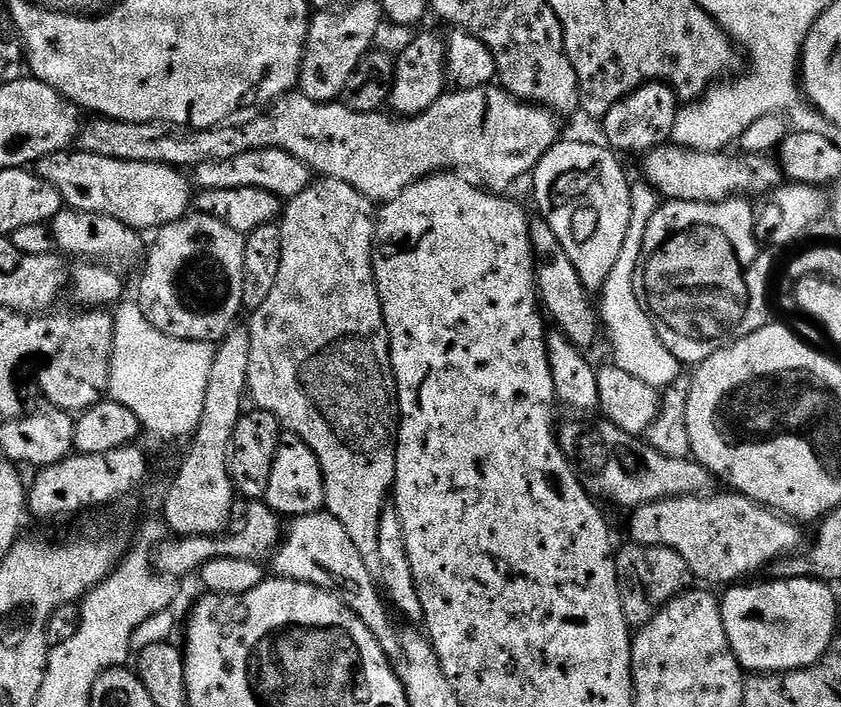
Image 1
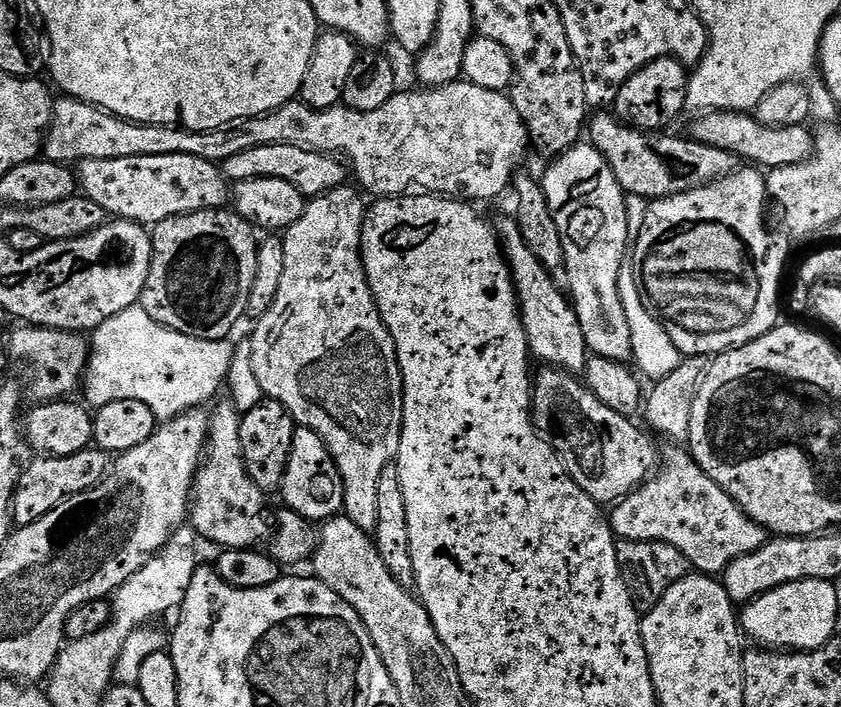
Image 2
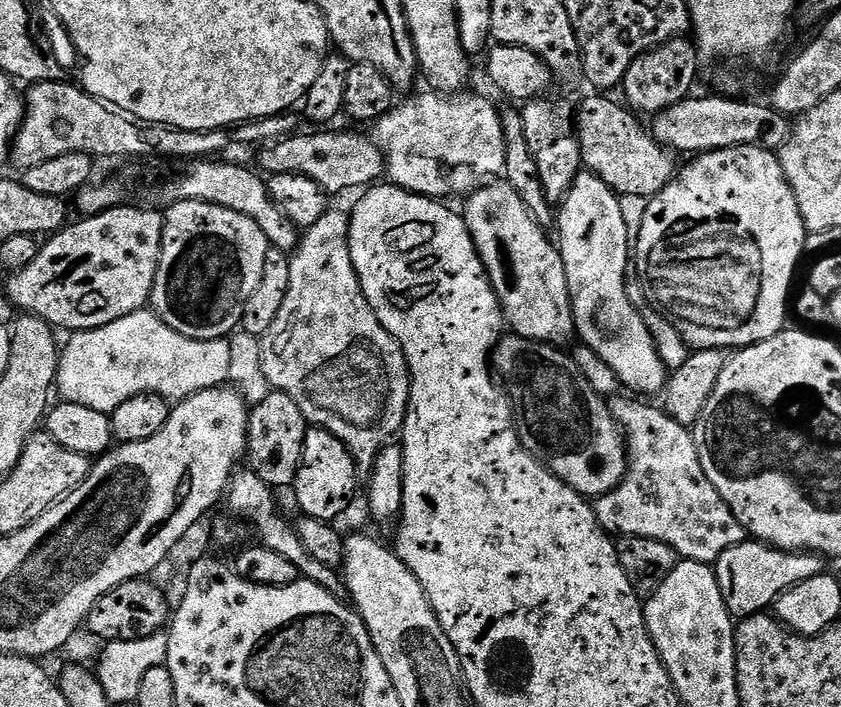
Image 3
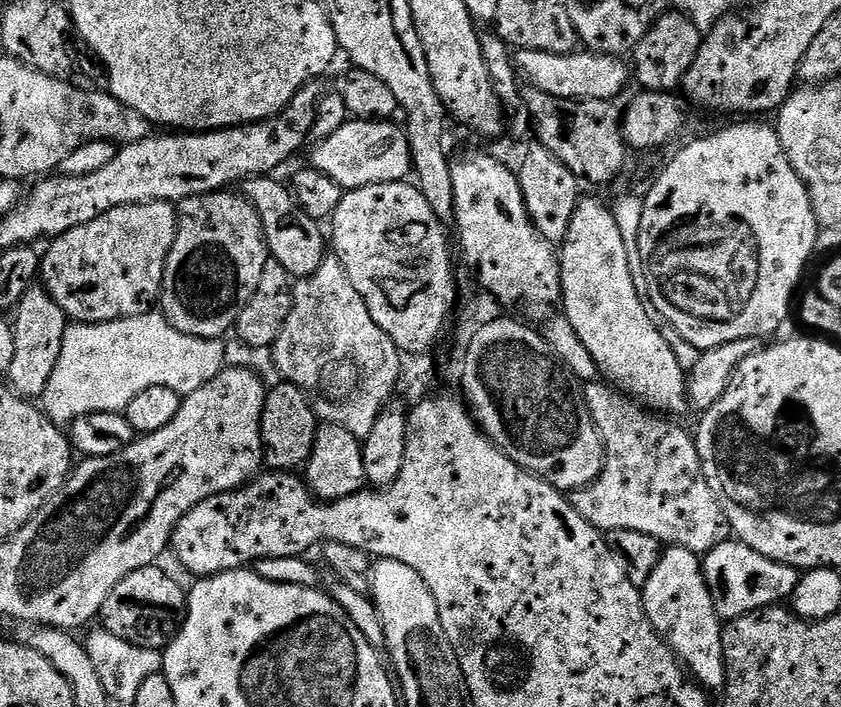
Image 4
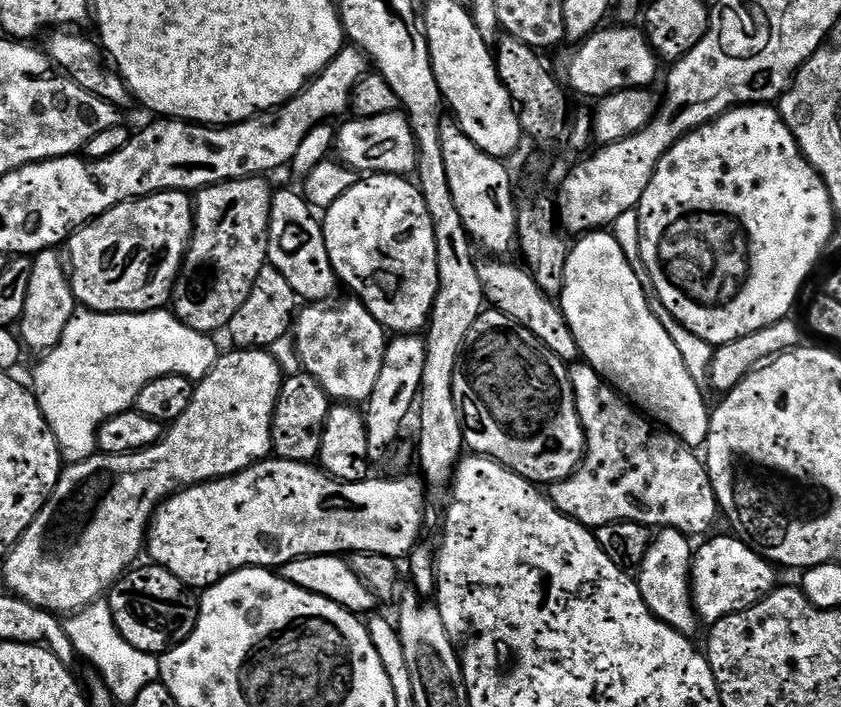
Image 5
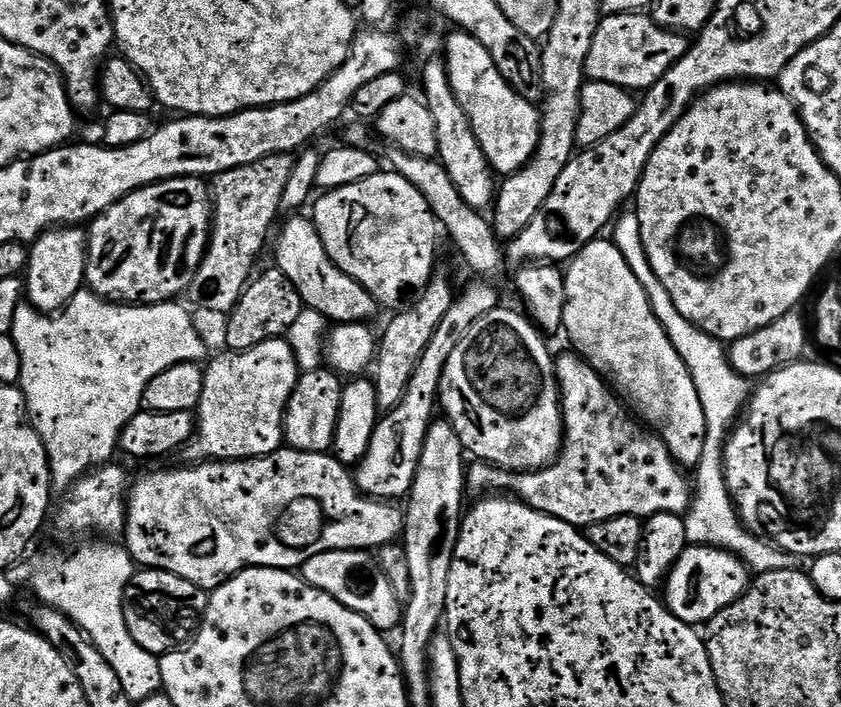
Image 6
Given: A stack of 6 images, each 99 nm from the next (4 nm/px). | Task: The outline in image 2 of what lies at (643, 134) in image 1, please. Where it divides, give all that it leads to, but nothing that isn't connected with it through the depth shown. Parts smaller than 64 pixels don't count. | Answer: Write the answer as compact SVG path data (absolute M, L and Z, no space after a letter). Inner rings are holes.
M663 56L635 72L618 90L614 114L624 124L639 128L642 132L659 133L667 124L672 124L685 111L686 90L688 89L689 69L673 56Z

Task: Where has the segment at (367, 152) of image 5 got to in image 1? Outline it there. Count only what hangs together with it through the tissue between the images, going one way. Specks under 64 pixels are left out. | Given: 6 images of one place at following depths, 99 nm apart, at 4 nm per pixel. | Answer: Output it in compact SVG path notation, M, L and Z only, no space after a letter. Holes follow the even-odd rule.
M277 148L250 150L246 154L238 154L238 158L197 164L194 169L195 183L201 189L238 190L242 186L254 186L260 190L270 190L284 202L302 194L302 190L306 190L313 179L314 173L311 168L307 168L301 160L294 158L294 154Z

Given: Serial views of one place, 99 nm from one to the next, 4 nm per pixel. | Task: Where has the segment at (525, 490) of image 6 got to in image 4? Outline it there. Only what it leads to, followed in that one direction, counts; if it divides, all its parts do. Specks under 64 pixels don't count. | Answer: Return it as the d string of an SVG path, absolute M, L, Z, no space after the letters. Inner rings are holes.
M588 382L583 389L586 406L604 443L604 469L593 484L571 493L574 510L601 533L639 530L641 534L650 534L650 538L658 538L661 545L685 548L697 554L706 554L729 539L728 519L714 490L710 490L710 482L706 482L693 433L675 424L672 421L675 419L641 406L607 382Z

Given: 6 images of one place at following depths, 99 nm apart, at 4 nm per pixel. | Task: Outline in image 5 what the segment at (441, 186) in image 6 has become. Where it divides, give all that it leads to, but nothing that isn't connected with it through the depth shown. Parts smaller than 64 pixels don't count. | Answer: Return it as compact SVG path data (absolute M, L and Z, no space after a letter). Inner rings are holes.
M484 258L478 263L478 278L482 278L482 290L484 291L485 301L495 311L506 314L514 322L518 322L518 326L522 326L526 330L530 330L530 334L534 334L534 338L538 338L538 342L542 342L542 346L546 346L546 350L554 353L559 360L565 362L576 362L581 359L580 347L574 338L574 334L570 330L570 326L564 317L564 311L560 309L559 303L553 297L546 295L538 286L538 282L534 282L532 273L528 271L527 267L514 264L504 264L508 262L501 262L496 258Z

